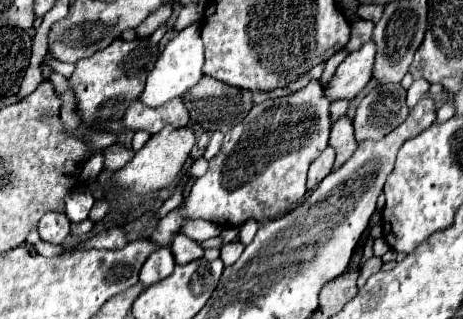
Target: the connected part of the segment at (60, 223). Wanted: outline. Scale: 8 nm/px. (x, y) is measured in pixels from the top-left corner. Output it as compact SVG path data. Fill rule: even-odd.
M57 211L55 213L45 213L39 221L39 235L47 243L59 245L69 235L69 227L71 227L71 221L67 219L67 215L57 213Z

